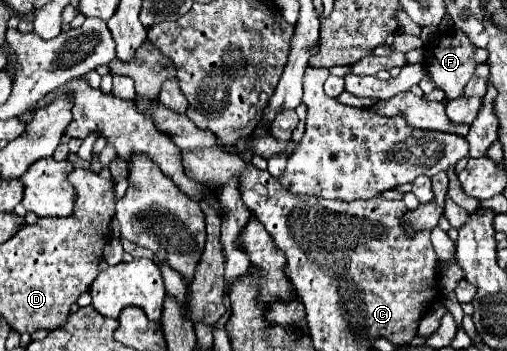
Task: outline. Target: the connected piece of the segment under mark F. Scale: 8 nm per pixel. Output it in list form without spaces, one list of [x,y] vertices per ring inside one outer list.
[[[462,31],[440,35],[438,39],[431,41],[430,45],[426,47],[426,51],[427,57],[430,53],[430,59],[426,59],[426,63],[428,63],[428,65],[426,65],[426,71],[428,71],[428,75],[434,79],[436,87],[446,93],[446,99],[448,99],[448,101],[464,95],[464,87],[466,87],[466,83],[470,81],[470,77],[474,75],[476,65],[478,65],[478,63],[484,63],[484,57],[488,57],[488,51],[472,45],[470,39],[468,39]]]

